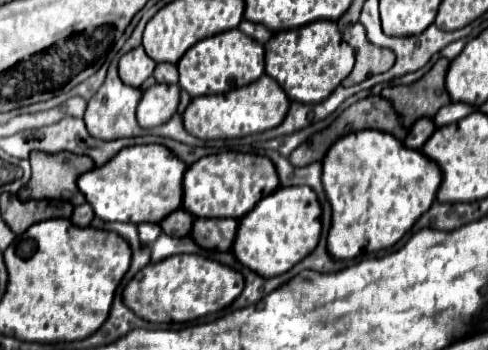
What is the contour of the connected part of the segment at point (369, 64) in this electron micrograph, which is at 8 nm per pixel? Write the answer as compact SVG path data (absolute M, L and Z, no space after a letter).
M361 23L351 25L343 37L355 49L355 57L357 57L351 75L341 83L343 87L351 87L355 83L365 81L367 77L371 77L375 73L383 73L393 67L395 53L389 49L371 45L371 41L365 37L365 29Z

